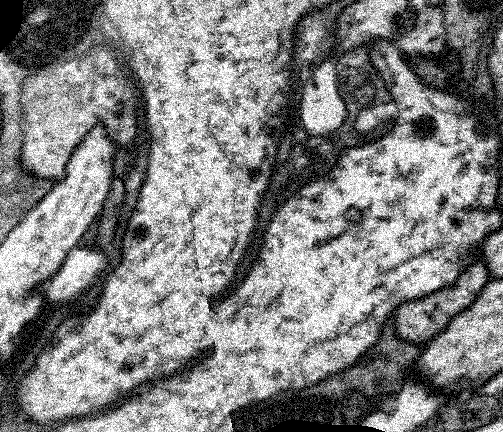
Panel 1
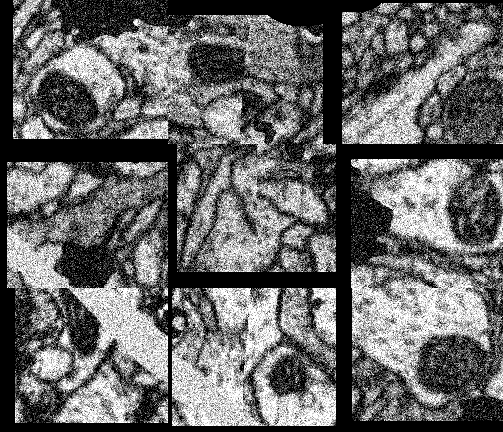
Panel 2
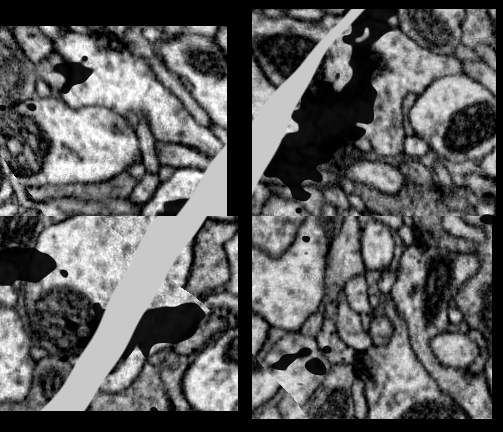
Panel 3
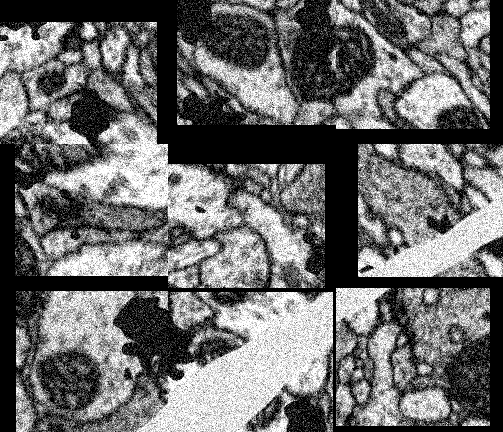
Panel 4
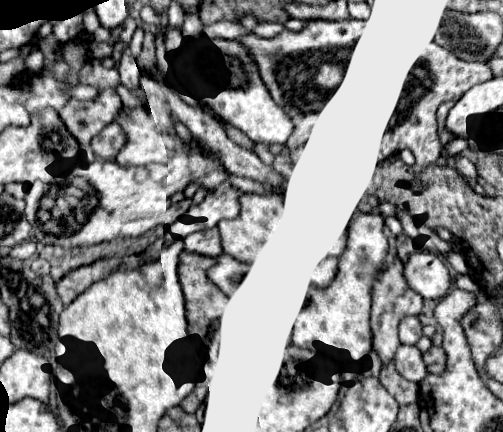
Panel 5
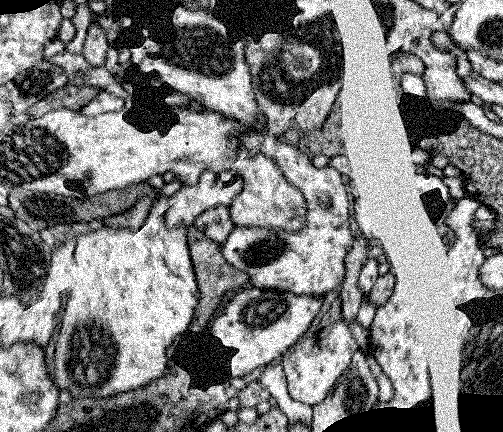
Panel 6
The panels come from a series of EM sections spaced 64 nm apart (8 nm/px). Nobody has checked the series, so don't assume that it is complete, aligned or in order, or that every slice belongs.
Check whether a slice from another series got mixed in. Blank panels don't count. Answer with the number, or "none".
1

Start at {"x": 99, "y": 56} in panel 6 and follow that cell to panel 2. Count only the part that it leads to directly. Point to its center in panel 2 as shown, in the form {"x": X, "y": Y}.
{"x": 396, "y": 33}

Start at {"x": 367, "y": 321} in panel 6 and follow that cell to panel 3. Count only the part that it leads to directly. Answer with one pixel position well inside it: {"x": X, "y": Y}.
{"x": 348, "y": 324}

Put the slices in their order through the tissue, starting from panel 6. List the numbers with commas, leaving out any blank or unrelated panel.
6, 4, 5, 3, 2

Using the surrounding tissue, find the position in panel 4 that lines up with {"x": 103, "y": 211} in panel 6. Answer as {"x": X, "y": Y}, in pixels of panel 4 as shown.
{"x": 126, "y": 228}

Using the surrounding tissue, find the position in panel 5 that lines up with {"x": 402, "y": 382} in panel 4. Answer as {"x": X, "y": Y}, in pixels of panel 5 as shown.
{"x": 481, "y": 349}

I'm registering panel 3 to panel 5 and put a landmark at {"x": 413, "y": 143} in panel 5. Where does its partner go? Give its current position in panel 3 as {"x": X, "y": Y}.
{"x": 377, "y": 130}

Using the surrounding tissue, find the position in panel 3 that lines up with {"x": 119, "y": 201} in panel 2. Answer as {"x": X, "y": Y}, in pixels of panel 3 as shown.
{"x": 414, "y": 214}

